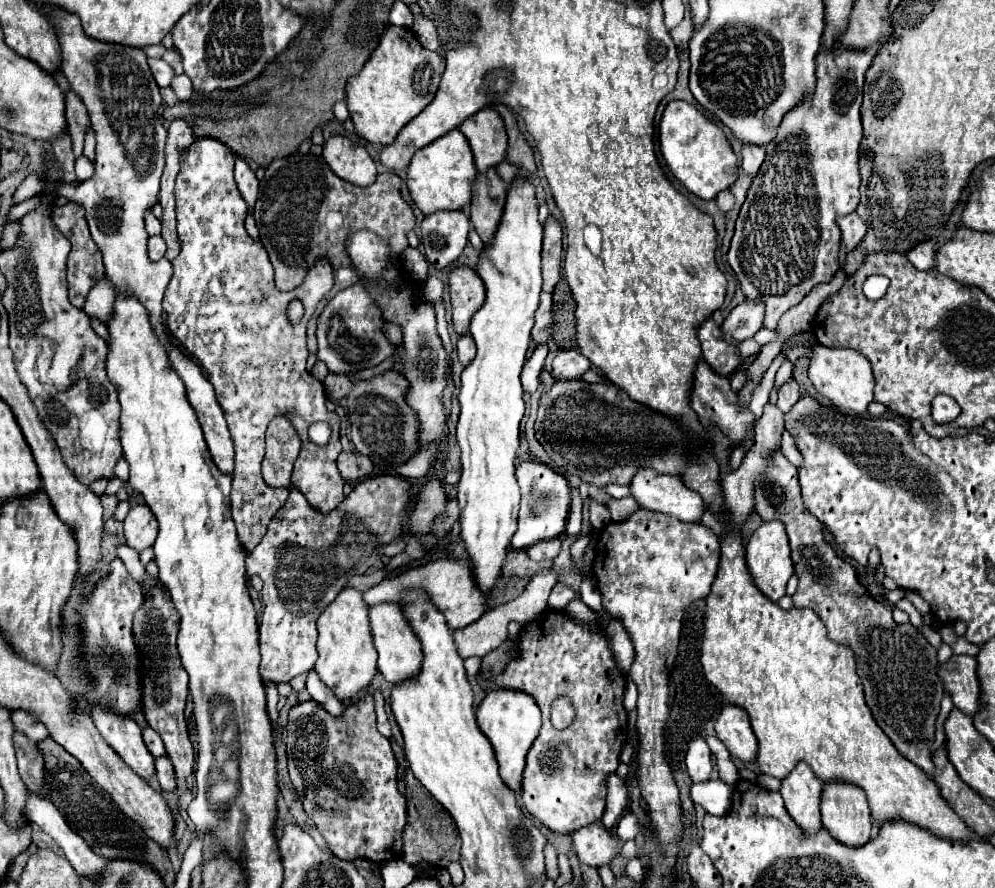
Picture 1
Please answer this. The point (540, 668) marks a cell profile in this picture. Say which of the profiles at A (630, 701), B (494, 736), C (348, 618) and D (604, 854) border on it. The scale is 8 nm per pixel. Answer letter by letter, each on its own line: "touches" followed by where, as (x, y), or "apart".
A: touches (623, 695)
B: touches (538, 730)
C: apart
D: touches (585, 825)

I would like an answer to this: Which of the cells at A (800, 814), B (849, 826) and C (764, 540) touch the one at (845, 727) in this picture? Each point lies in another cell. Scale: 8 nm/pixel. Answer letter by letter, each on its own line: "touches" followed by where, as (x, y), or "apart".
A: touches (810, 767)
B: touches (856, 785)
C: touches (754, 580)

